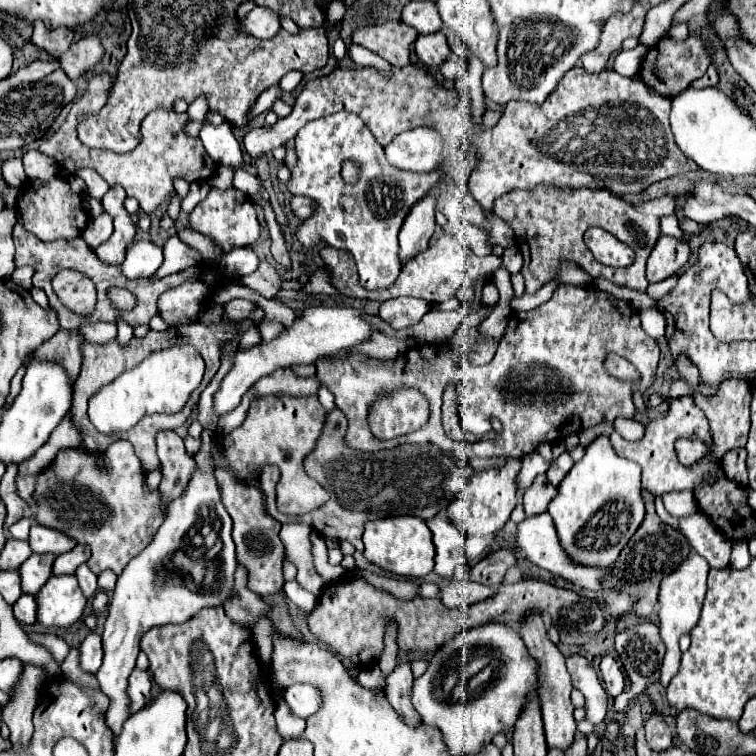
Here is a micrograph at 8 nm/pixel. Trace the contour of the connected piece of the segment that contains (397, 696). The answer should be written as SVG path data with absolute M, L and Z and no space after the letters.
M399 663L393 673L385 679L385 695L391 703L391 707L409 723L409 727L419 727L421 725L421 715L413 711L413 703L409 703L409 695L413 689L413 675L411 675L411 665L409 663Z

